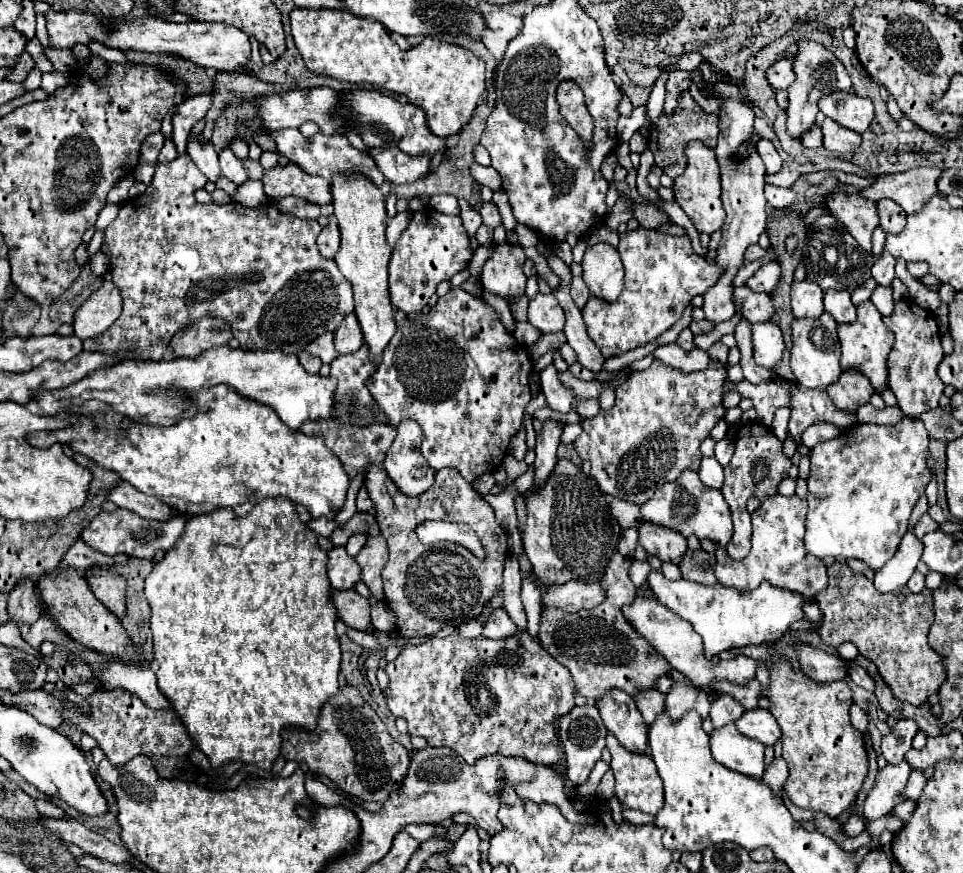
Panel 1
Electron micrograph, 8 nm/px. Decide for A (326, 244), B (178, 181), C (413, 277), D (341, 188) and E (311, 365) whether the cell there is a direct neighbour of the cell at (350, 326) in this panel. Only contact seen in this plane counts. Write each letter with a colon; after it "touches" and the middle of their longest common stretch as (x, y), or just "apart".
A: apart
B: touches (342, 320)
C: apart
D: touches (358, 327)
E: apart

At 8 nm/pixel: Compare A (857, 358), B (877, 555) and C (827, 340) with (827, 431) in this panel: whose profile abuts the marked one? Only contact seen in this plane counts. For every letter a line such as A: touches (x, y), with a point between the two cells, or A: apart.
A: apart
B: touches (827, 440)
C: apart

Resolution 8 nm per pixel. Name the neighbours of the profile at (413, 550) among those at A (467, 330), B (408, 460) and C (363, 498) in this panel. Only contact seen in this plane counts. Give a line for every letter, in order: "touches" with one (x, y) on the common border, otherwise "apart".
A: touches (457, 470)
B: touches (401, 490)
C: touches (369, 497)

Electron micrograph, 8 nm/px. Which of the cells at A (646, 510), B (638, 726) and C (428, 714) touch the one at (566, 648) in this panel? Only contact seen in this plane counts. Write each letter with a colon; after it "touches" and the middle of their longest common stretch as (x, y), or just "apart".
A: apart
B: touches (619, 690)
C: touches (558, 662)

